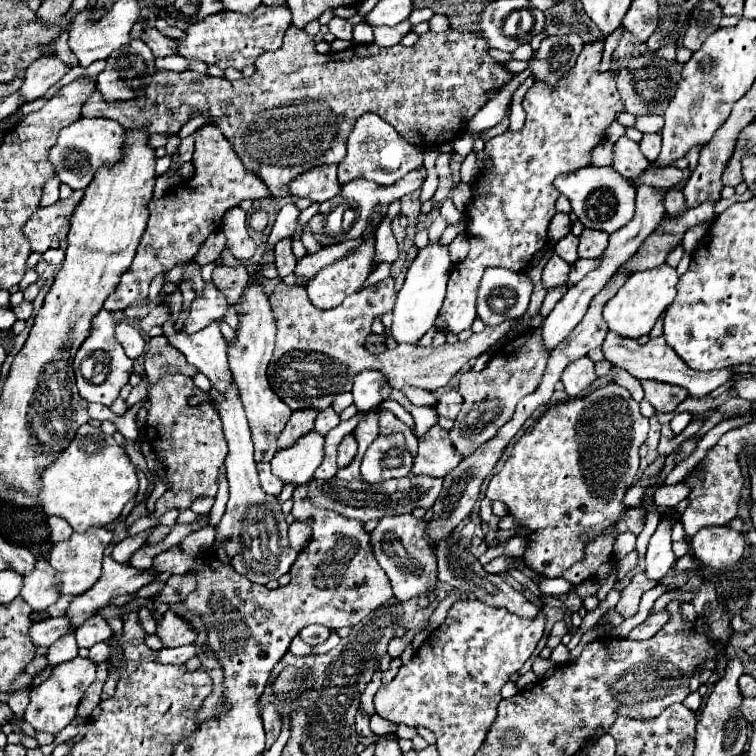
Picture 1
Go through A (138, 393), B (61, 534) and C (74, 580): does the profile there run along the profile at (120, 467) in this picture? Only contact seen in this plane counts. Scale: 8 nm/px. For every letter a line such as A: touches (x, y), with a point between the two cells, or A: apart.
A: apart
B: touches (64, 519)
C: touches (89, 528)

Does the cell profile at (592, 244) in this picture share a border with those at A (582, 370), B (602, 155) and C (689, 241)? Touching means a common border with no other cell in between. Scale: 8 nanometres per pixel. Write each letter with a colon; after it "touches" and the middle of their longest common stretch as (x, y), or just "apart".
A: apart
B: apart
C: apart

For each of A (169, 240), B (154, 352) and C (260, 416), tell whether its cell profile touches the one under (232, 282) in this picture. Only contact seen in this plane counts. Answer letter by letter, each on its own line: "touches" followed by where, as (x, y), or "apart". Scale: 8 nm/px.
A: apart
B: apart
C: touches (246, 288)

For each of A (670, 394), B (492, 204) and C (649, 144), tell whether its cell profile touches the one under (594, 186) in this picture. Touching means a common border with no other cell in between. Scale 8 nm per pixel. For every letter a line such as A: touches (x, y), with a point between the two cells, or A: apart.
A: apart
B: touches (565, 173)
C: apart

